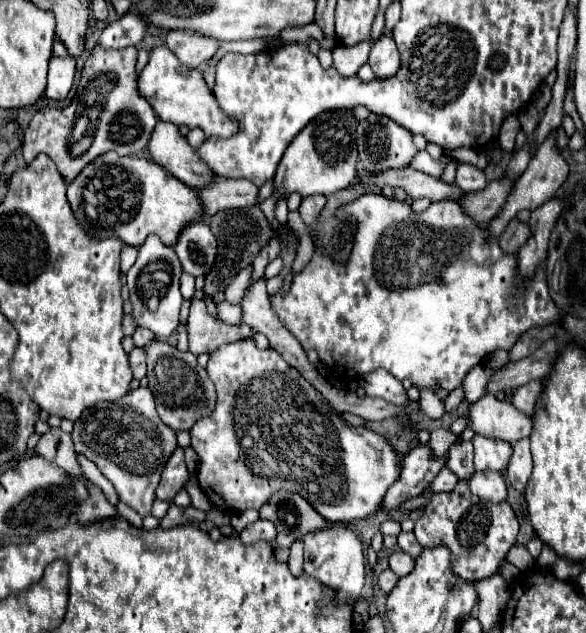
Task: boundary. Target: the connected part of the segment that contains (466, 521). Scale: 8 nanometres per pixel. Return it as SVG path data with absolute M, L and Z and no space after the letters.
M459 480L451 492L431 494L429 504L427 504L423 516L415 522L413 532L423 548L447 546L451 550L451 562L453 562L451 566L453 566L455 576L461 576L463 580L481 580L481 578L489 578L495 574L495 570L499 568L499 564L505 558L505 554L509 552L509 548L515 544L515 538L519 532L519 522L517 522L517 516L507 502L501 502L501 504L483 502L479 496L471 494L465 480Z

